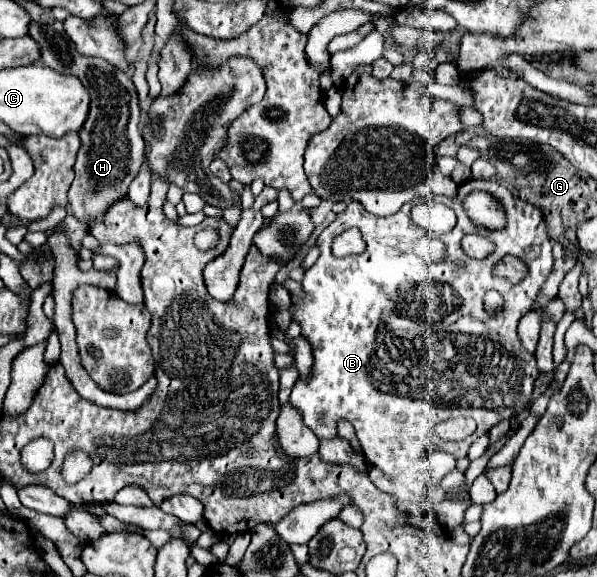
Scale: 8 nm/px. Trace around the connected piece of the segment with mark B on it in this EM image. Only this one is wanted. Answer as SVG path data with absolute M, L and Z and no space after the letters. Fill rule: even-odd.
M469 180L461 184L457 196L447 200L447 204L457 214L457 226L449 234L445 234L445 238L441 238L447 244L449 258L439 264L413 264L413 248L417 240L425 236L425 230L417 228L411 222L411 204L405 204L393 216L379 218L369 214L361 202L349 202L345 212L341 212L319 234L317 246L321 248L321 256L305 272L305 278L301 282L303 294L293 294L291 318L301 326L301 336L305 336L313 348L313 366L309 376L295 382L291 390L291 406L295 406L295 410L301 414L303 424L311 428L321 440L337 438L337 422L349 420L355 428L359 442L363 444L367 462L383 470L383 474L391 480L399 476L399 462L403 472L409 462L419 458L421 450L425 450L437 440L433 436L433 428L447 418L471 416L477 420L477 430L467 440L451 444L451 454L455 458L467 456L467 448L471 446L471 442L475 442L481 434L489 432L491 426L505 418L513 418L515 414L521 414L525 410L533 392L535 378L539 376L535 358L521 346L517 338L517 318L531 310L553 266L551 242L541 210L531 206L529 202L515 198L507 188L491 180ZM461 188L487 188L487 192L503 204L507 216L505 226L493 232L473 224L461 204ZM351 226L357 226L361 230L367 248L359 256L335 258L331 254L331 242ZM473 232L491 236L491 240L495 242L497 250L487 260L477 262L463 254L461 238ZM503 256L515 256L527 266L527 276L523 282L513 286L507 278L493 276L493 266ZM487 290L497 290L503 296L503 312L497 316L489 316L485 312L483 296ZM463 316L471 318L471 330L465 330L469 326L463 324L459 330L459 320Z

